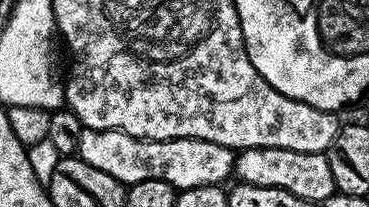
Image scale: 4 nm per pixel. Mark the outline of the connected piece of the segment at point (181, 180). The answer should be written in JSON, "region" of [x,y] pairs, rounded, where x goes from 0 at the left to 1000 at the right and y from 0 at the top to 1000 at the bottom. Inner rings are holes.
{"region":[[[228,623],[220,633],[220,691],[209,744],[241,807],[263,807],[263,826],[285,826],[285,845],[306,845],[306,865],[331,874],[336,894],[382,884],[382,865],[447,865],[447,884],[469,884],[477,923],[545,903],[547,894],[604,894],[612,855],[629,850],[640,725],[610,710],[599,691],[566,691],[545,671],[482,662],[466,681],[404,681],[385,662],[352,662],[314,623]]]}

